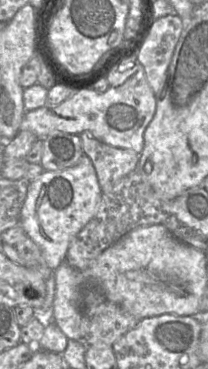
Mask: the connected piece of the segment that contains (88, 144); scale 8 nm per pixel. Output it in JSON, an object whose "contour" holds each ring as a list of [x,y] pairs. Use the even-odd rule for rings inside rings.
{"contour":[[[90,132],[79,136],[84,154],[94,165],[103,192],[110,191],[119,180],[137,170],[139,154],[136,152],[108,145]]]}

